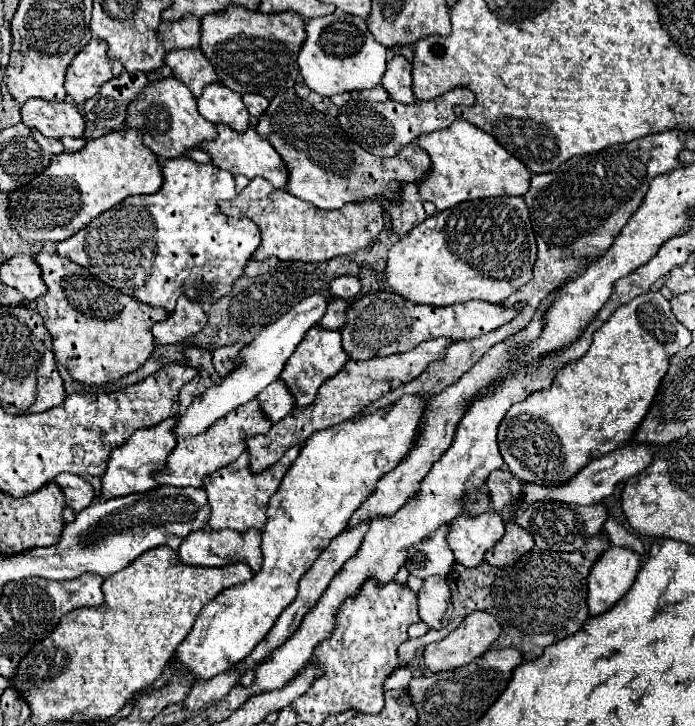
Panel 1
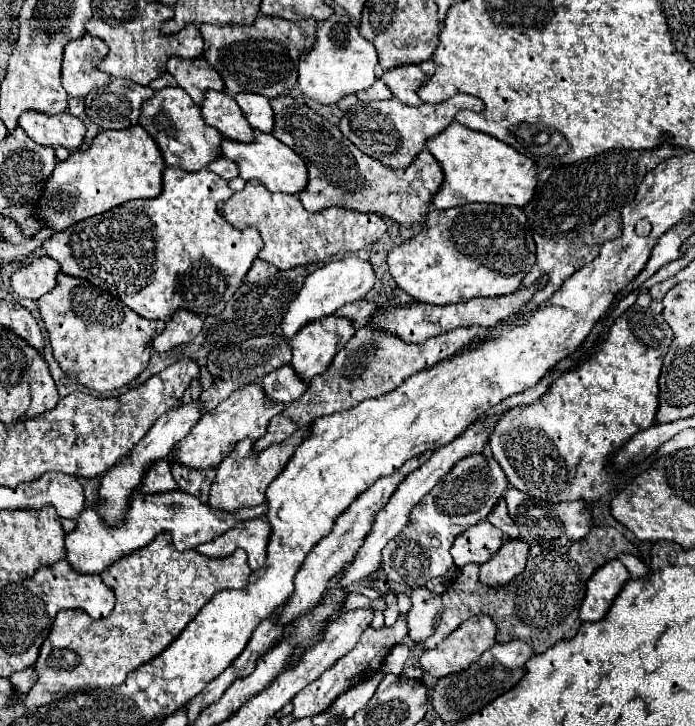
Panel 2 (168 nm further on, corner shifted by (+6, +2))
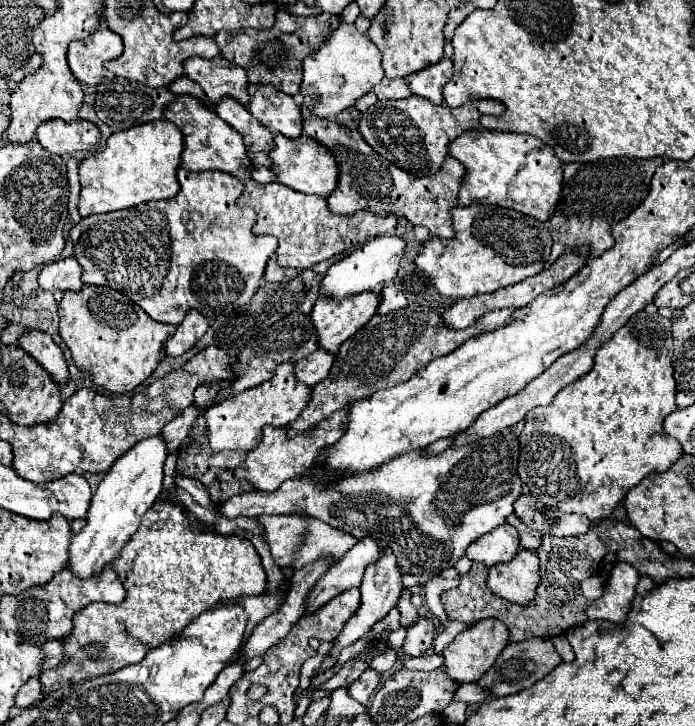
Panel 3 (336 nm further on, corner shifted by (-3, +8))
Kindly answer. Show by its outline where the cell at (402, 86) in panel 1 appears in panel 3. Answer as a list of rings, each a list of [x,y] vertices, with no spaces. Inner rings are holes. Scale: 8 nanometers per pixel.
[[[443,58],[439,63],[415,73],[415,75],[409,75],[405,79],[405,83],[409,85],[409,89],[419,95],[419,97],[425,97],[429,99],[431,103],[435,105],[441,105],[443,103],[443,93],[441,89],[445,87],[445,83],[451,81],[455,69],[453,69],[453,59]]]

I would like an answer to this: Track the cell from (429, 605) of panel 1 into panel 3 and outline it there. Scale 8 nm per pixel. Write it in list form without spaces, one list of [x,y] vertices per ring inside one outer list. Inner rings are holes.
[[[421,617],[413,627],[407,629],[403,651],[409,657],[421,657],[433,645],[433,637],[435,637],[435,623],[427,617]]]

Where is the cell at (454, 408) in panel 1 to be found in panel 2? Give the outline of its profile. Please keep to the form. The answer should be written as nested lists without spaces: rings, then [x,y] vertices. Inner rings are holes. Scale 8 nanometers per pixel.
[[[426,451],[422,453],[420,457],[412,457],[408,459],[396,473],[388,475],[388,477],[380,477],[370,489],[366,489],[366,493],[358,495],[358,499],[350,505],[350,509],[346,509],[346,513],[342,513],[342,517],[338,517],[334,529],[330,535],[326,535],[306,557],[304,565],[300,567],[300,571],[296,573],[294,577],[294,595],[290,597],[282,617],[280,617],[280,623],[286,625],[290,621],[294,621],[294,617],[300,617],[302,613],[308,613],[314,605],[318,605],[318,597],[322,597],[322,589],[326,589],[326,581],[330,581],[330,577],[334,577],[334,573],[338,573],[338,569],[342,569],[342,565],[346,565],[346,561],[352,561],[352,557],[356,555],[356,551],[362,547],[366,535],[372,531],[372,525],[374,525],[374,517],[376,513],[390,501],[392,493],[398,489],[398,485],[406,479],[408,473],[416,471],[432,453]]]

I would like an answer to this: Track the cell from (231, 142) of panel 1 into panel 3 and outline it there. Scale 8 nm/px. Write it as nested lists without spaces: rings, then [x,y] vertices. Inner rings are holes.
[[[275,135],[275,149],[269,153],[273,159],[273,171],[279,177],[279,183],[299,191],[299,193],[311,193],[311,195],[321,195],[321,197],[329,197],[331,191],[335,191],[337,187],[337,179],[339,179],[339,165],[333,157],[333,153],[317,143],[315,139],[303,135],[299,139],[287,139],[283,135]]]

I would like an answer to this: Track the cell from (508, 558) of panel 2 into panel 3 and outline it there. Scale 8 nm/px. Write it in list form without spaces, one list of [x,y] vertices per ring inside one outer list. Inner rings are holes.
[[[519,549],[519,555],[511,561],[511,563],[499,563],[495,567],[489,569],[489,579],[487,579],[487,587],[499,595],[501,599],[507,599],[511,603],[517,605],[531,605],[535,599],[535,589],[539,585],[539,559],[535,555],[535,551],[527,551],[527,549]]]

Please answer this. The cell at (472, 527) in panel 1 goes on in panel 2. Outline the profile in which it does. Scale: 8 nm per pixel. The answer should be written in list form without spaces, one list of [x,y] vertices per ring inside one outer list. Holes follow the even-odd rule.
[[[488,519],[480,521],[478,525],[472,525],[464,533],[460,533],[450,549],[454,563],[458,567],[468,563],[486,563],[504,543],[504,533],[494,527]]]

